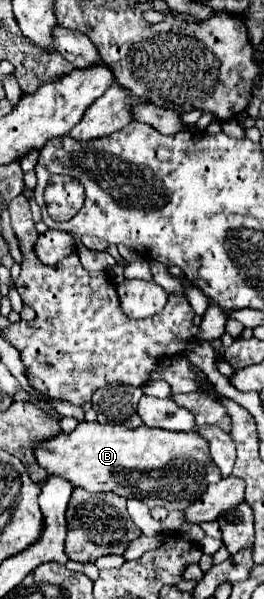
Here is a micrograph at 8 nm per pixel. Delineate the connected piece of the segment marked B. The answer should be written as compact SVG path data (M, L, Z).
M80 422L78 428L70 434L58 434L56 438L40 444L36 448L38 464L48 470L50 474L58 474L70 480L74 486L80 486L88 492L116 492L124 498L138 498L146 506L162 506L168 512L184 510L194 500L198 500L198 488L206 488L212 482L218 482L222 476L218 466L210 458L210 450L206 440L198 438L196 430L190 432L170 432L162 428L140 426L128 430L126 426L112 426L112 424L98 424L98 422Z

